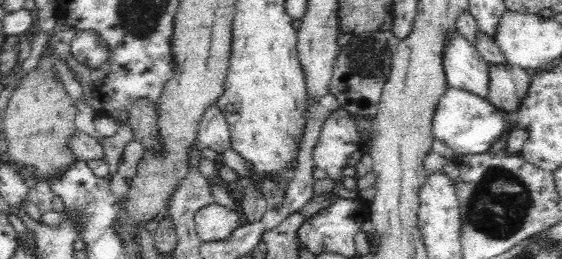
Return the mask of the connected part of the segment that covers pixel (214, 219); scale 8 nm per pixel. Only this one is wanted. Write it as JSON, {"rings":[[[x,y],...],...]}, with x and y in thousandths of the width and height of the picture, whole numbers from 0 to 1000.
{"rings":[[[379,780],[347,826],[347,880],[359,938],[400,927],[432,861],[422,811]]]}

